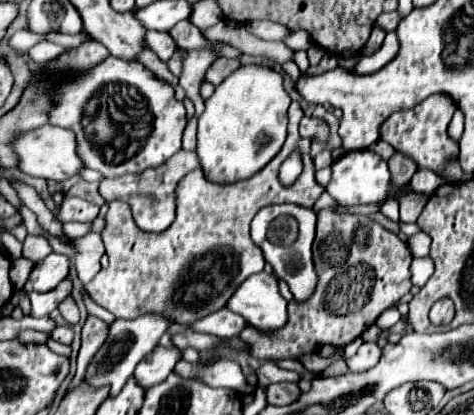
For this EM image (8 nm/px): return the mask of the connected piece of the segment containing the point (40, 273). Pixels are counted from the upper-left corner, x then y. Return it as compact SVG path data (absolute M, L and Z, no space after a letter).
M50 253L46 259L42 259L34 265L24 291L26 293L50 291L52 287L56 287L56 283L60 283L68 277L68 269L70 269L70 259L66 255Z

